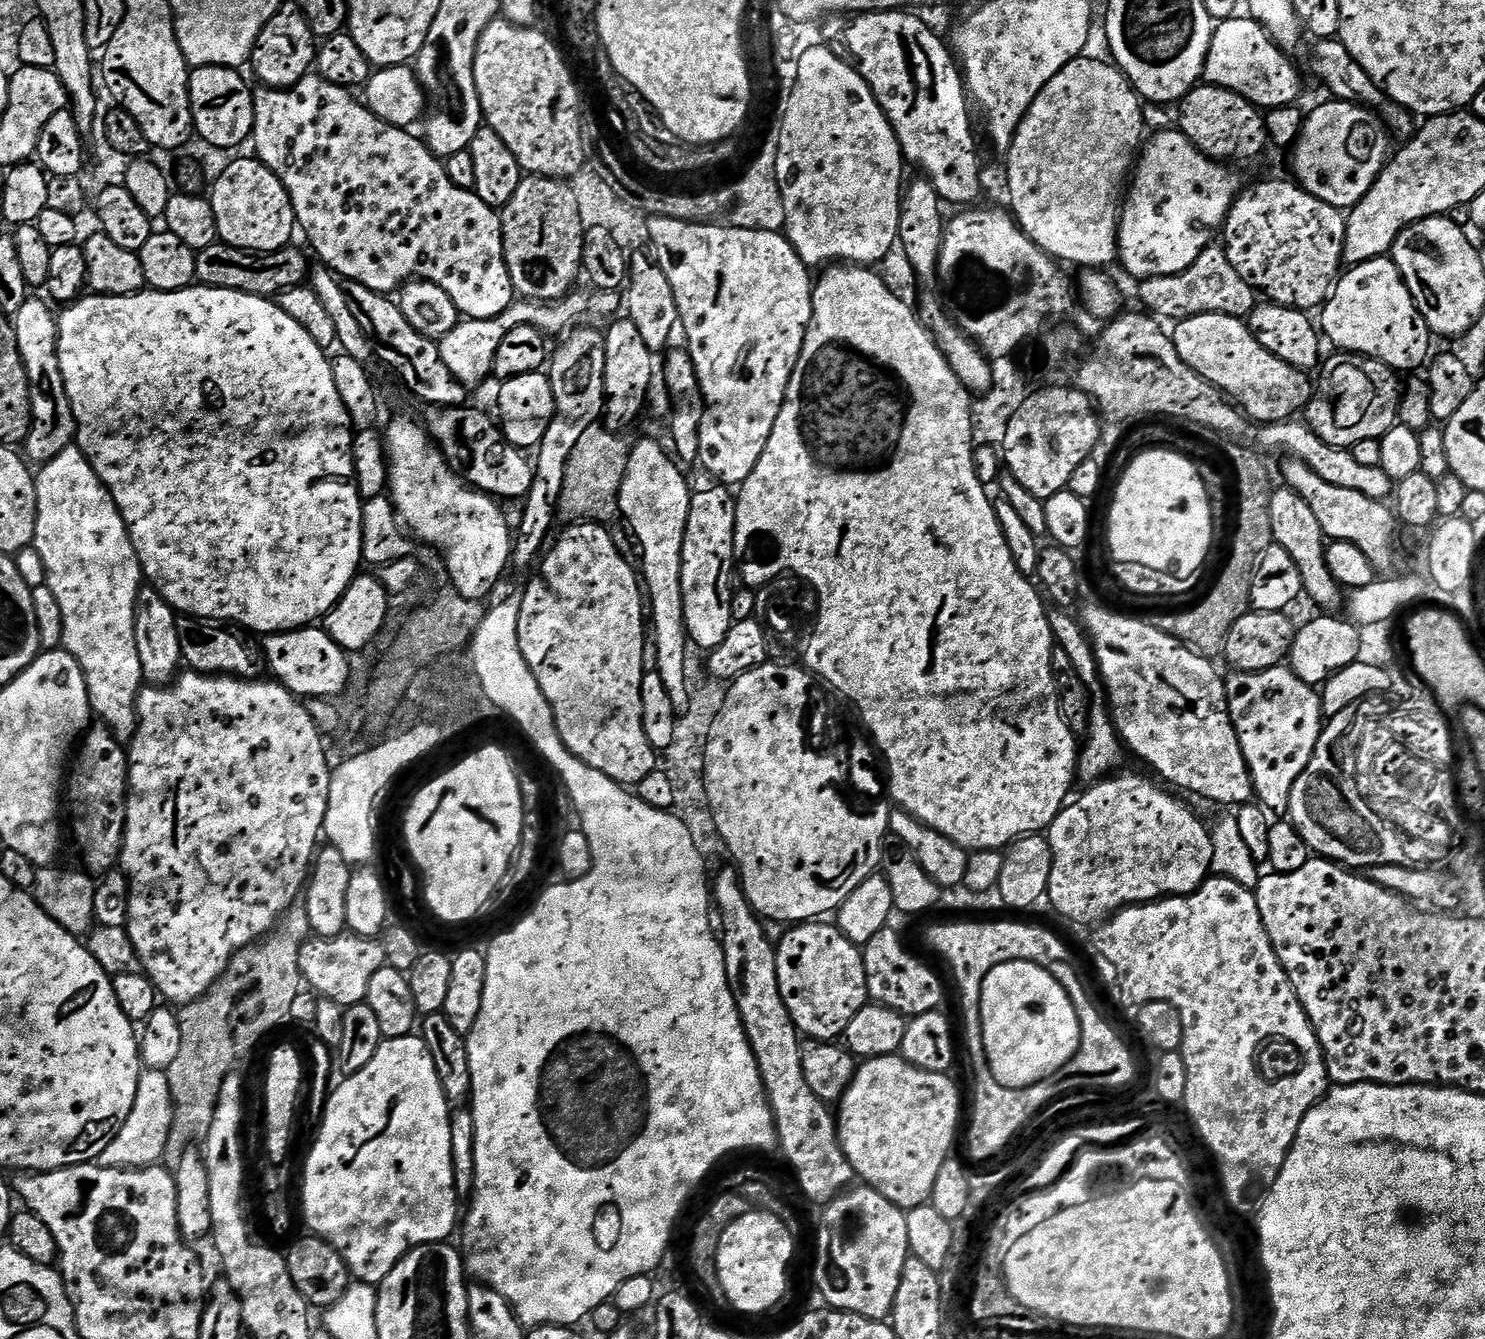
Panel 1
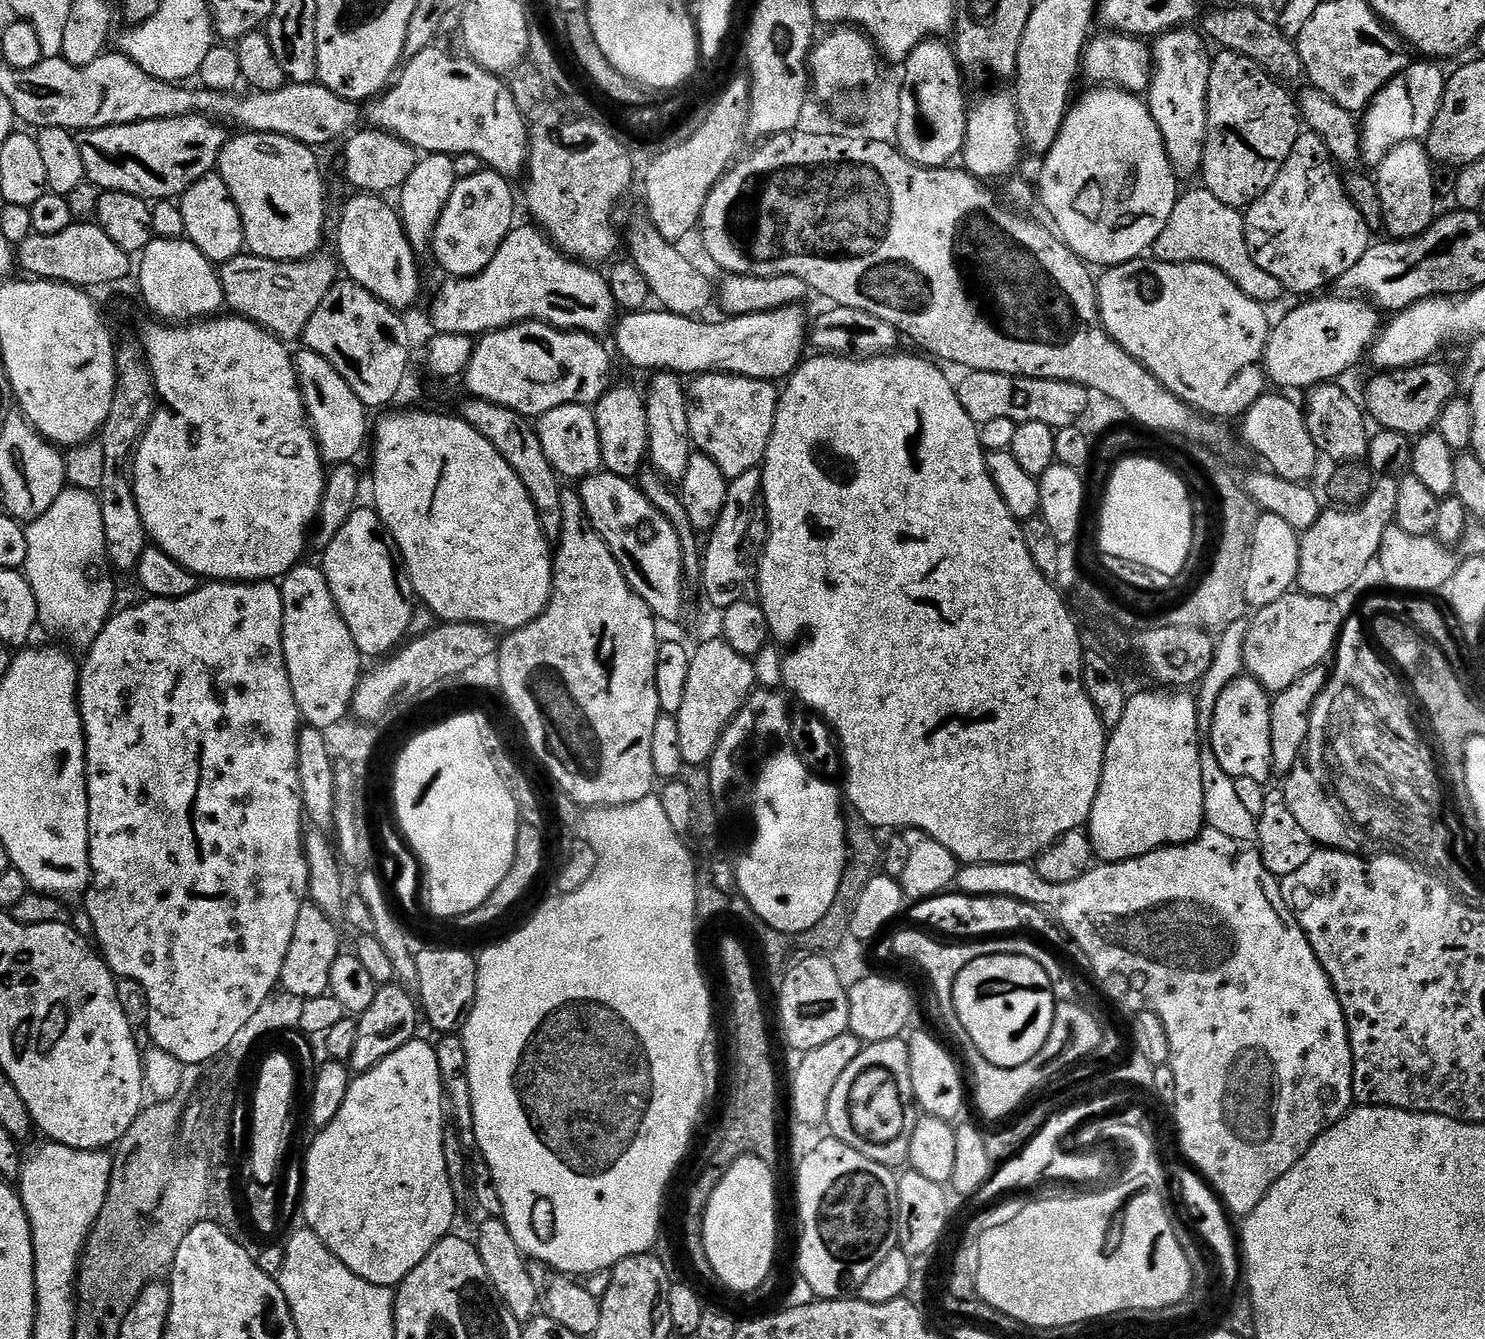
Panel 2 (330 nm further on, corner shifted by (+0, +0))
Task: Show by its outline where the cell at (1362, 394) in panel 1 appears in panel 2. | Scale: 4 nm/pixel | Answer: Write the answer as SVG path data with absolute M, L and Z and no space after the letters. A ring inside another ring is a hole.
M1425 362L1410 368L1384 370L1368 384L1362 398L1367 415L1377 420L1386 430L1406 434L1409 438L1423 436L1440 423L1442 410L1451 400L1457 399L1456 376L1444 364Z

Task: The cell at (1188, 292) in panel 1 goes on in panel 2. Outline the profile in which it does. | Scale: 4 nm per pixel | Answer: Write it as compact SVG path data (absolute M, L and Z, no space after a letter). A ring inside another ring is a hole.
M1197 186L1193 192L1188 192L1185 196L1183 193L1177 199L1174 210L1170 214L1170 222L1166 222L1162 234L1158 234L1154 245L1154 256L1163 264L1198 262L1214 266L1218 270L1222 270L1222 274L1229 276L1238 286L1238 290L1242 290L1251 300L1257 300L1265 306L1271 306L1275 300L1285 299L1286 296L1282 282L1278 282L1278 278L1272 277L1271 274L1266 274L1266 270L1262 270L1262 266L1258 266L1258 262L1254 262L1254 258L1250 254L1250 246L1246 246L1244 217L1241 209L1232 208L1226 202L1218 202L1218 198L1214 198L1214 194L1210 194L1208 189L1203 186Z

